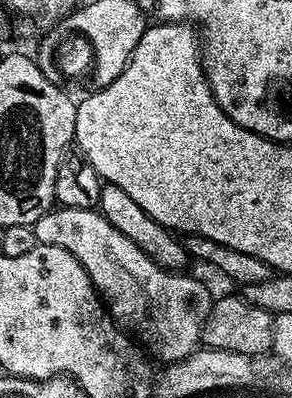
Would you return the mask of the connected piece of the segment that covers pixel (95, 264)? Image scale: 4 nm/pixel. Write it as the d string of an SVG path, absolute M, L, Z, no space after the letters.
M73 206L47 210L32 223L30 233L39 245L62 248L82 266L113 322L153 359L161 358L164 364L181 362L201 345L200 333L204 331L214 294L188 272L167 270L150 260L150 256L104 219L99 210Z

